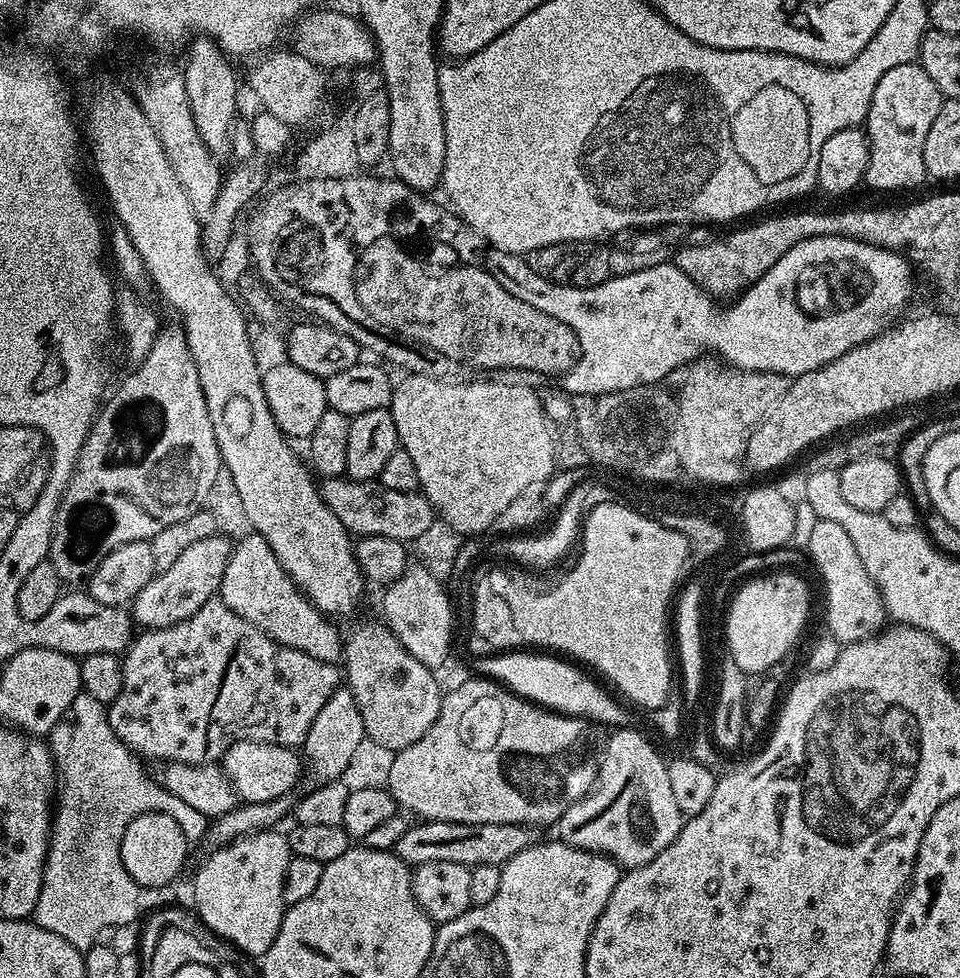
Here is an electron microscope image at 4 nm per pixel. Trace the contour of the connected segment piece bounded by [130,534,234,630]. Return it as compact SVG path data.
M223 534L202 538L202 542L192 542L169 568L157 572L146 586L142 586L130 605L133 621L144 630L172 628L198 614L198 610L202 610L202 606L219 593L222 574L226 574L233 547L233 541L228 541Z

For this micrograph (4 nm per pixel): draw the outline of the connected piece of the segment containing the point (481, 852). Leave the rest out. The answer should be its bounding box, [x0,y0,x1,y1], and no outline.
[394,820,534,868]

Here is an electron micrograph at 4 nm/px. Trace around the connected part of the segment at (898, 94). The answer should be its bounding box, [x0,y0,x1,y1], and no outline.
[864,62,942,192]

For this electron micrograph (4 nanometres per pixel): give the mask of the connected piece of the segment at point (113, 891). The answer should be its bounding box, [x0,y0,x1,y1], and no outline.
[34,691,189,950]

